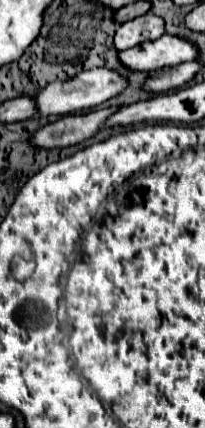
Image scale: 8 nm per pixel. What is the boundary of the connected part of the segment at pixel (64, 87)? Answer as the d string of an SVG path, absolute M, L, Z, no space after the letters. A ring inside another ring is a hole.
M98 67L98 69L82 71L82 73L78 73L72 79L54 81L54 83L46 85L42 91L38 91L34 95L34 103L36 103L36 111L38 111L40 117L48 117L48 115L68 115L68 113L76 113L76 111L86 111L86 109L98 107L104 101L116 97L124 87L126 87L126 79L124 77L120 77L116 71Z

